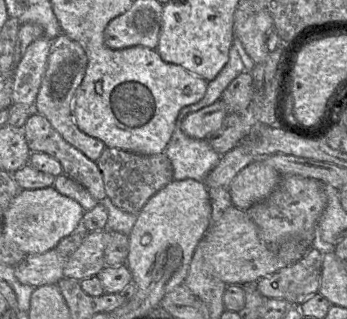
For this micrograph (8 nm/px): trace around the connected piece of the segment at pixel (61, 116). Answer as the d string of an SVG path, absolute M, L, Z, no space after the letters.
M64 33L51 40L47 67L34 103L34 113L44 116L63 139L81 151L92 161L97 161L106 145L99 139L82 132L73 119L72 105L74 95L83 81L88 58L82 46Z

